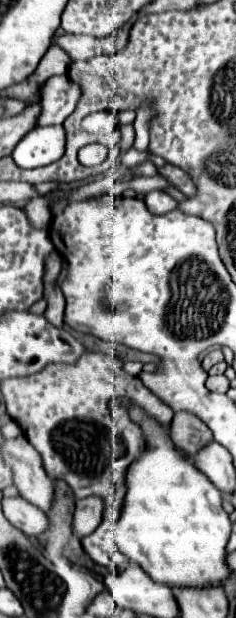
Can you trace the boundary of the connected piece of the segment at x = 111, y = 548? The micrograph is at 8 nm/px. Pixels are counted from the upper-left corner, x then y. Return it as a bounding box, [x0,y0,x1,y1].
[81,504,125,570]

